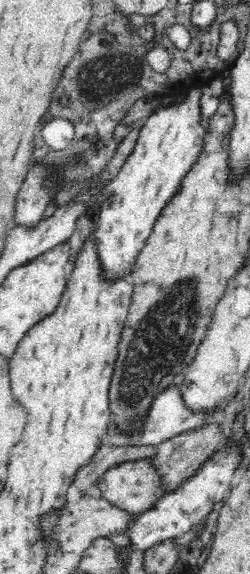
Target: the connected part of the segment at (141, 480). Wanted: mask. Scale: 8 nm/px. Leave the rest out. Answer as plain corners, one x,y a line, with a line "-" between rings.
154,459
121,463
119,466
107,470
101,478
98,478
98,482
100,482
99,493
101,496
109,502
139,515
155,507
161,497
169,492
166,480
164,480
164,474
154,464

